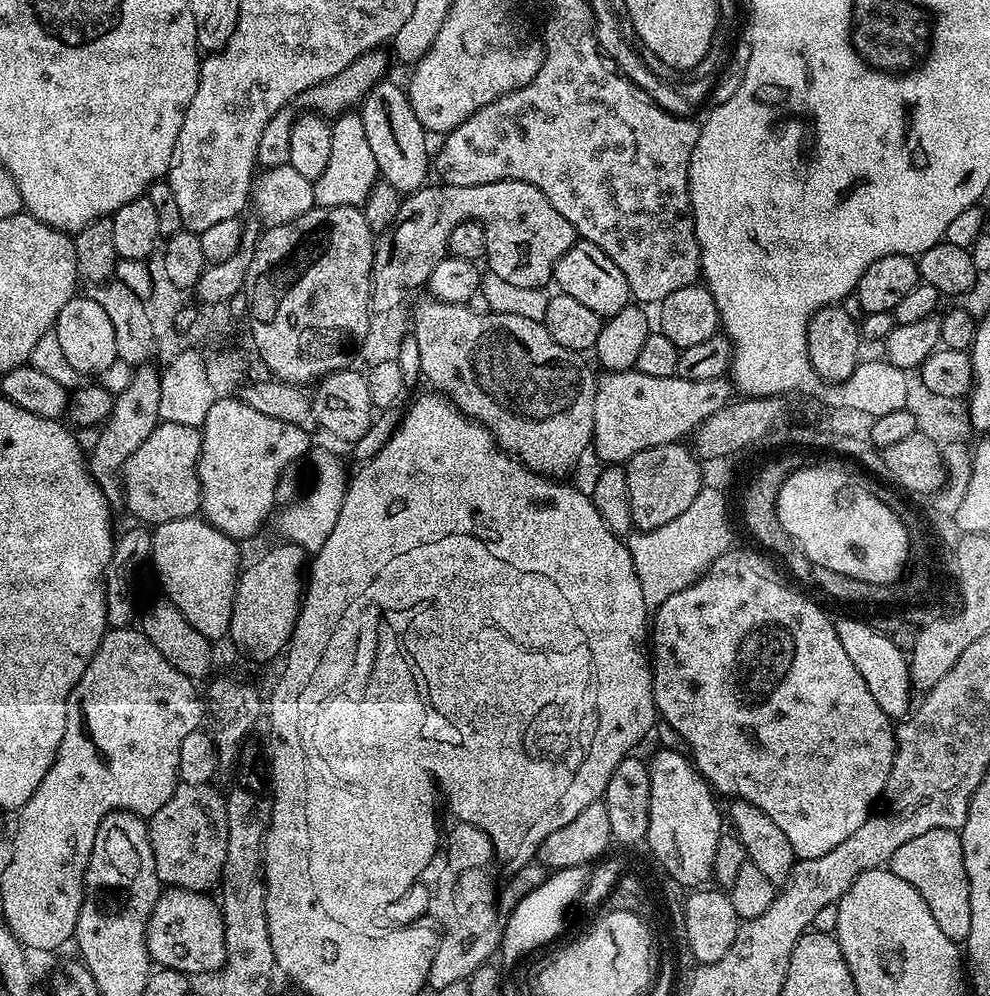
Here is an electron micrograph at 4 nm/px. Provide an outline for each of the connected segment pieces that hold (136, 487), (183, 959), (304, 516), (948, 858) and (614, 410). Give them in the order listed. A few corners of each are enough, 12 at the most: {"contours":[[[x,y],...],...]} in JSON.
{"contours":[[[161,422],[124,464],[144,526],[200,512],[201,429]],[[161,891],[146,930],[159,967],[224,967],[219,903]],[[313,447],[310,487],[280,516],[280,532],[322,550],[342,514],[350,472]],[[955,831],[894,850],[890,871],[922,894],[946,938],[967,941],[970,886]],[[724,378],[596,381],[591,451],[623,465],[727,407]]]}

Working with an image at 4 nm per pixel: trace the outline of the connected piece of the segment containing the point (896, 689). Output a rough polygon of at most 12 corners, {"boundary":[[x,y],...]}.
{"boundary":[[837,619],[842,650],[893,721],[913,707],[909,657],[869,621]]}

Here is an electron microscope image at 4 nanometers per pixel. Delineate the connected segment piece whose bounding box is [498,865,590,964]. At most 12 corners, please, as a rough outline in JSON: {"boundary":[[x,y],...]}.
{"boundary":[[589,867],[559,868],[505,919],[499,959],[554,939]]}

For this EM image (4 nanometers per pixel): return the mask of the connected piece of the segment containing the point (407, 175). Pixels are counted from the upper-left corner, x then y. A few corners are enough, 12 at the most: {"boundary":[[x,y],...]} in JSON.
{"boundary":[[392,78],[359,114],[382,180],[425,187],[430,136]]}

